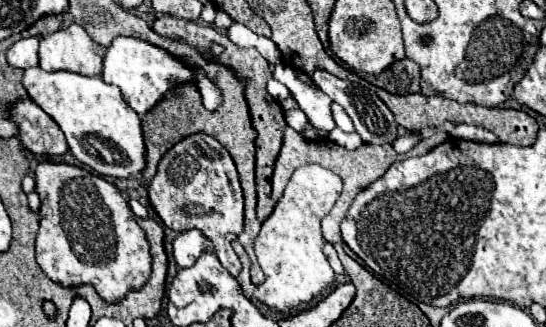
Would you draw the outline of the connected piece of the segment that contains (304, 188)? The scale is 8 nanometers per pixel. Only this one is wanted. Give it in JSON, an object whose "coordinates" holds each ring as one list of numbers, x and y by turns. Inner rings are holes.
{"coordinates":[[302,165,294,171,284,195,276,203,270,217,262,223,260,235,254,241,256,259,264,271,262,283,250,281,250,259,246,253,238,253,242,271,236,279,248,299,262,301,276,311,290,311,292,307,314,299,334,283,334,271,322,253,326,241,320,231,320,219,334,207,340,191,342,179,322,165]]}

